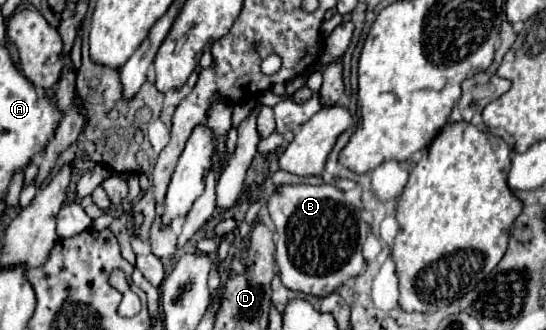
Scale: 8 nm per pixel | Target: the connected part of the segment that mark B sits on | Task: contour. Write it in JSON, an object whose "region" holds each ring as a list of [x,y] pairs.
{"region":[[[280,185],[268,197],[268,215],[278,229],[276,265],[282,283],[306,295],[324,297],[336,291],[348,277],[366,267],[362,245],[368,223],[360,221],[360,209],[344,205],[344,193],[334,185]]]}

